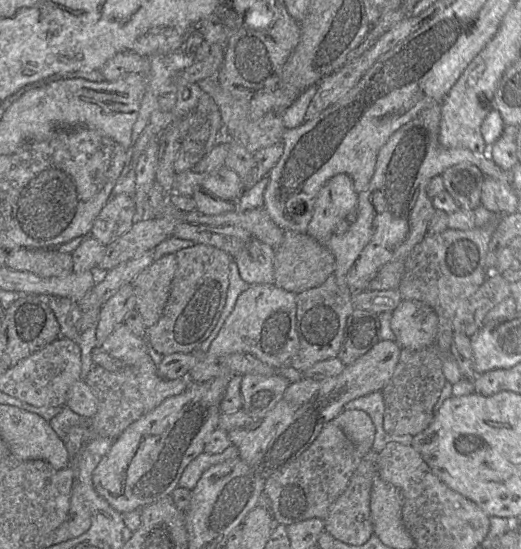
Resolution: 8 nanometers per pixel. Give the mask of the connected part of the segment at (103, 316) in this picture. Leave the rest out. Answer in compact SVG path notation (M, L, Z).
M132 283L123 285L101 307L96 325L97 346L106 340L113 330L124 322L126 315L135 309Z

